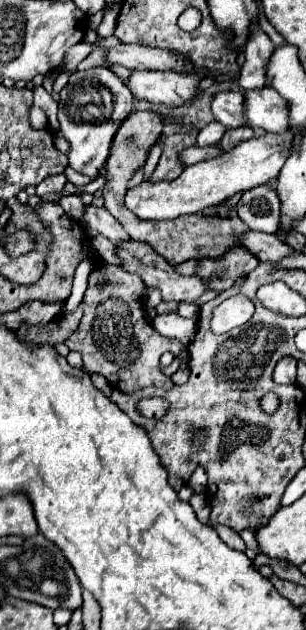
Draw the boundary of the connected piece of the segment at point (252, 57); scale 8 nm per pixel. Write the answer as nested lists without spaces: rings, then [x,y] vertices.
[[[254,25],[244,49],[246,61],[240,69],[240,87],[242,89],[264,89],[270,87],[268,85],[268,77],[266,77],[266,65],[268,65],[268,55],[272,55],[272,41],[270,37],[258,27]]]

